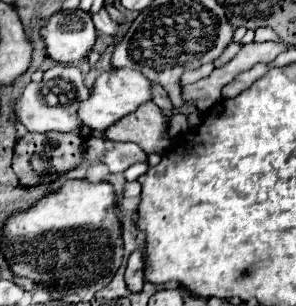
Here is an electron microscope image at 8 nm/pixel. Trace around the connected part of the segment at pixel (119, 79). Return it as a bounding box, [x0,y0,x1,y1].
[78,70,152,132]

